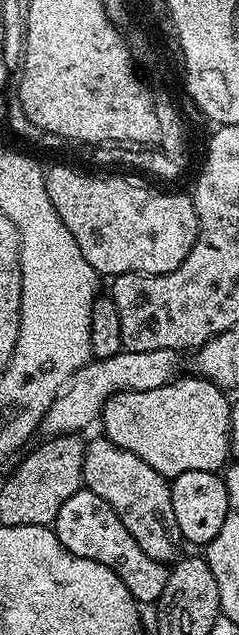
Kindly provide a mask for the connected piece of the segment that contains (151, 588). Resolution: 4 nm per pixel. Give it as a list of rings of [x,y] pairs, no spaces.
[[[85,488],[77,490],[68,500],[64,500],[60,512],[56,512],[56,520],[52,529],[60,544],[68,548],[76,556],[84,556],[84,560],[96,560],[96,564],[104,564],[104,568],[112,568],[120,580],[124,580],[124,588],[132,592],[139,604],[157,603],[159,596],[164,592],[167,563],[152,560],[136,540],[132,540],[132,532],[120,524],[120,516],[96,492]]]

